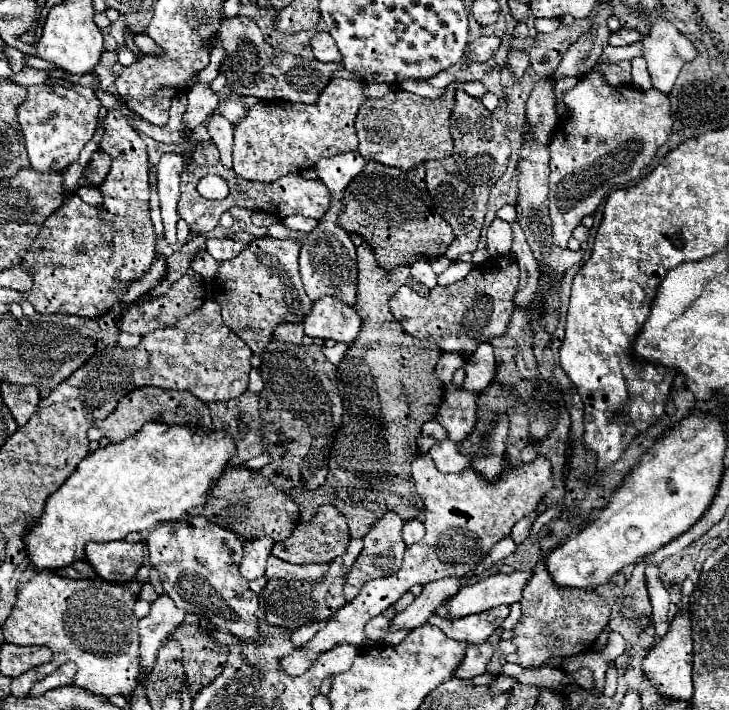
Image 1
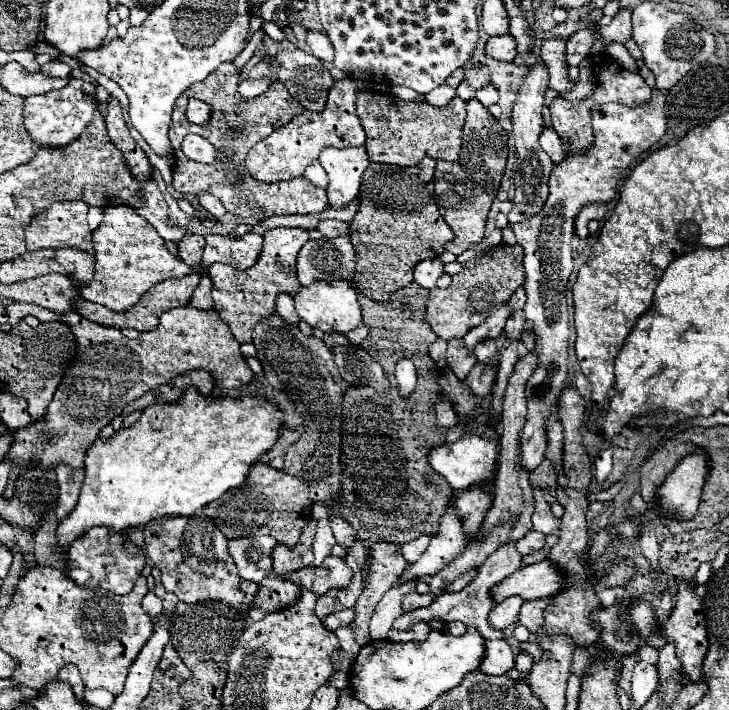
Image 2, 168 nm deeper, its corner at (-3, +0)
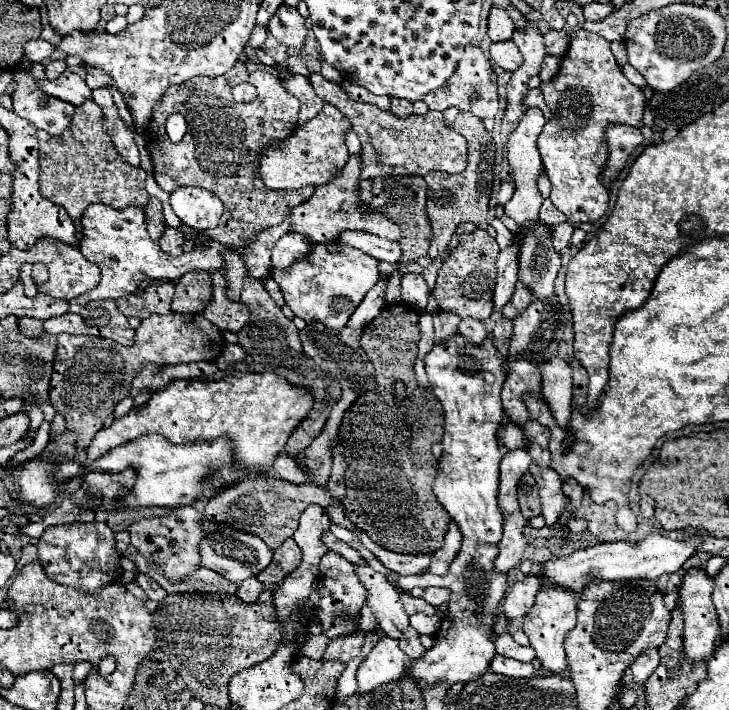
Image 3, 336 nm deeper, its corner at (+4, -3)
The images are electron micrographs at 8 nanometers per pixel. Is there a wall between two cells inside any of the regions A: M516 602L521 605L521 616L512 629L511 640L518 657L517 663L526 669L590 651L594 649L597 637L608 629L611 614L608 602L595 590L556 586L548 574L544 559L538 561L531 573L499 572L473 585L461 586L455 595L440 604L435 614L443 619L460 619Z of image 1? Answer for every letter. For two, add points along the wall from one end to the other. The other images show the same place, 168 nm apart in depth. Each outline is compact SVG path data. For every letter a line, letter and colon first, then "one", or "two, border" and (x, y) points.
A: two, border (531, 573), (531, 576), (522, 587), (519, 602)

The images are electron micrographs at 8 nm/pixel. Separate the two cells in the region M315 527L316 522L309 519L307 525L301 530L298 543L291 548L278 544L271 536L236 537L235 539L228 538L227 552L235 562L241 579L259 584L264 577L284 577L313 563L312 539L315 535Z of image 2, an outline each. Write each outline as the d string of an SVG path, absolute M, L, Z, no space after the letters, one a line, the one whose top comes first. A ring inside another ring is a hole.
M308 520L301 530L301 536L295 546L277 544L272 553L274 576L284 577L294 571L300 571L313 563L312 539L315 535L316 522Z
M271 536L228 538L227 552L237 566L239 577L259 584L264 577L274 576L272 553L277 544L275 538Z

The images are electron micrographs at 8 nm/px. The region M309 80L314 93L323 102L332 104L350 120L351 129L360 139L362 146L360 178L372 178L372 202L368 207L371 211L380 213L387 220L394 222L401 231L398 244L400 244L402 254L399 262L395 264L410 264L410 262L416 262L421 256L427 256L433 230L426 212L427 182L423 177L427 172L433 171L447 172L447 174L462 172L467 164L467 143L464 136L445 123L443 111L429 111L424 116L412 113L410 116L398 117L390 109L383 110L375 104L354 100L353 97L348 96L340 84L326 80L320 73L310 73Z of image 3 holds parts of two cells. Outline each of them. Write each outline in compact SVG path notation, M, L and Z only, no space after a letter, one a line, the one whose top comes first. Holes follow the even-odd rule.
M310 73L309 80L314 93L323 102L332 104L350 120L351 129L360 139L361 179L408 175L424 177L427 172L433 171L456 174L466 167L466 140L445 123L443 111L429 111L424 116L412 113L410 116L398 117L390 109L383 110L375 104L354 100L340 84L326 80L320 73Z
M377 176L372 178L372 202L369 209L384 215L400 228L401 238L398 241L402 254L395 264L410 264L421 256L427 256L432 241L432 225L426 212L427 182L423 176Z

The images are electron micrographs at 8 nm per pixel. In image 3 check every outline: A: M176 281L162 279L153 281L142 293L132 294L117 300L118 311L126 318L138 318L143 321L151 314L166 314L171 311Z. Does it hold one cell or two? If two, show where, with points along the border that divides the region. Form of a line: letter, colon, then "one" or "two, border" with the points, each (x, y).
A: one

